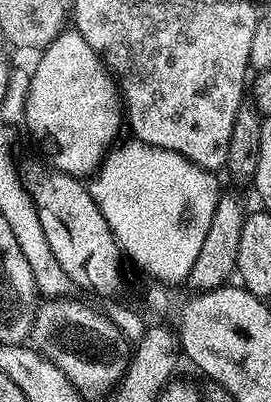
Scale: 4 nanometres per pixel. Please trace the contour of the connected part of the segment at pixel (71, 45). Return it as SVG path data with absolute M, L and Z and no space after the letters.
M64 28L57 38L43 49L39 58L40 63L32 70L32 83L27 108L24 109L23 125L28 125L33 140L40 142L41 148L44 149L43 157L53 166L67 174L89 175L103 161L113 143L121 137L120 125L123 127L126 122L122 95L117 83L100 55L94 52L94 48L90 48L90 44L86 44L86 40L82 40L82 36L74 28Z

